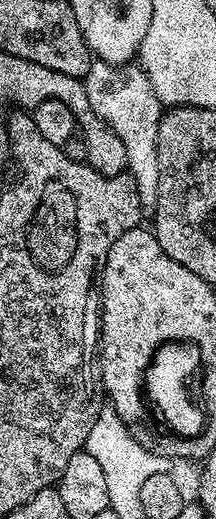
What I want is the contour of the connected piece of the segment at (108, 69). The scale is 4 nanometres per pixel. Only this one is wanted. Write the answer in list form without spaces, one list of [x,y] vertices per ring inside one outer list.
[[[100,59],[92,60],[87,76],[82,78],[85,95],[93,103],[93,111],[117,131],[121,143],[125,143],[127,169],[137,183],[144,210],[154,210],[159,194],[159,168],[157,167],[157,127],[161,106],[149,83],[147,73],[135,63],[111,64]]]

